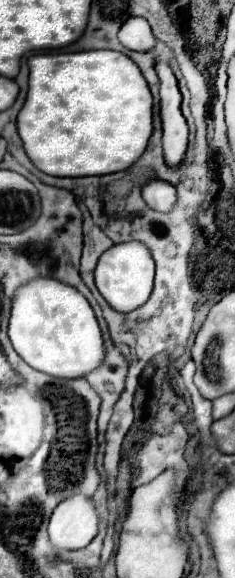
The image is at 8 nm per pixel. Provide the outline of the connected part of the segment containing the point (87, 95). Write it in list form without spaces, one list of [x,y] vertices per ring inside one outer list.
[[[78,51],[78,53],[46,53],[46,55],[32,55],[28,59],[30,67],[30,89],[26,95],[26,103],[18,113],[18,133],[24,143],[26,155],[32,159],[32,163],[48,175],[54,177],[86,177],[86,175],[106,175],[116,173],[122,169],[128,169],[146,149],[148,139],[152,135],[152,93],[148,89],[146,79],[142,77],[138,65],[118,51]]]

